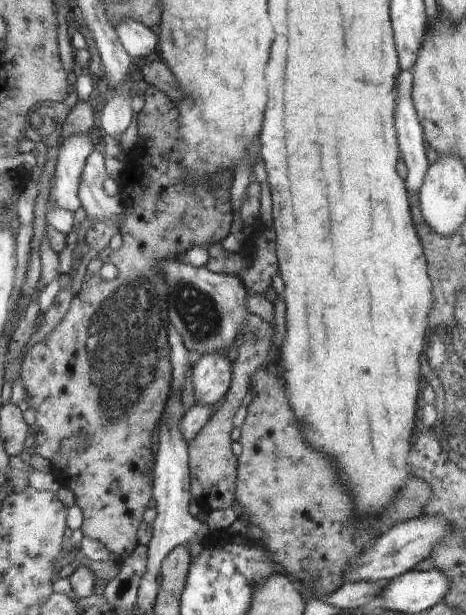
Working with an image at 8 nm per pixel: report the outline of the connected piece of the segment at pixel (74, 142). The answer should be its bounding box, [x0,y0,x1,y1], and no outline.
[49,134,94,212]

